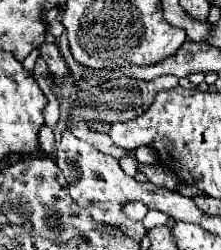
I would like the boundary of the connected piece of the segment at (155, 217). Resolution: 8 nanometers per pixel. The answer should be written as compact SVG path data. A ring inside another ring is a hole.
M149 211L145 217L143 217L143 227L145 227L145 231L151 231L153 227L157 227L157 225L165 225L165 221L167 221L169 217L167 215L163 215L161 211Z

